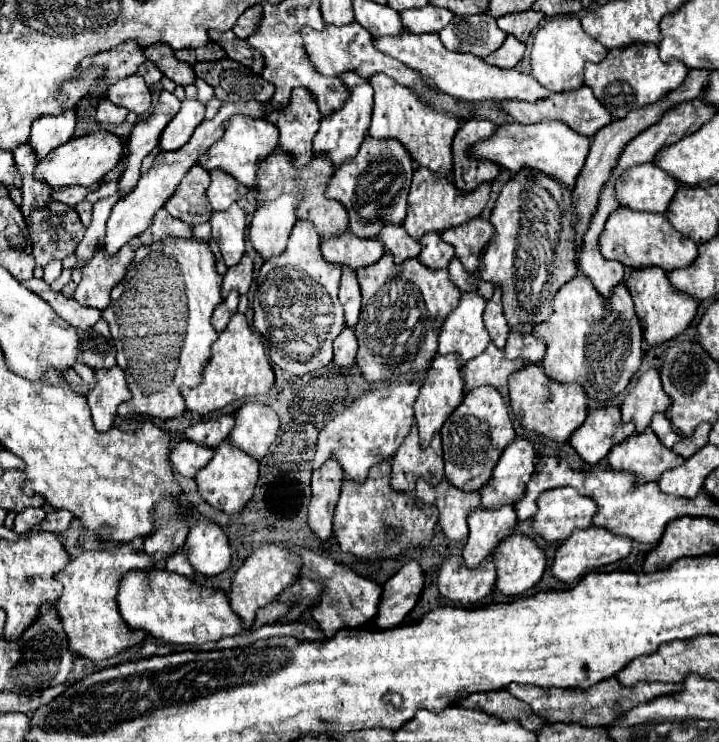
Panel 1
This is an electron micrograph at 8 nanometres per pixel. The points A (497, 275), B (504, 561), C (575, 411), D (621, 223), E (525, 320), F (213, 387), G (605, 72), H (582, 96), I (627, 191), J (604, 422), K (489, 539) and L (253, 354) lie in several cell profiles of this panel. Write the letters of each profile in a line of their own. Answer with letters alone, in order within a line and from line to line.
A E
B
C
D
F L
G
H
I
J
K

